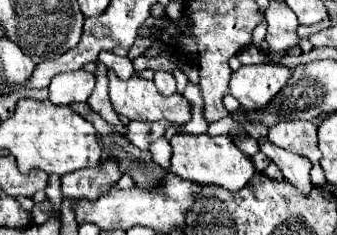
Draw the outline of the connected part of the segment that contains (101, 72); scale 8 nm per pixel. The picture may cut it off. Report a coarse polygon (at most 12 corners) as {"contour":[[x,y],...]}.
{"contour":[[96,61],[96,87],[88,107],[118,135],[128,137],[126,125],[114,113],[108,97],[106,65]]}

